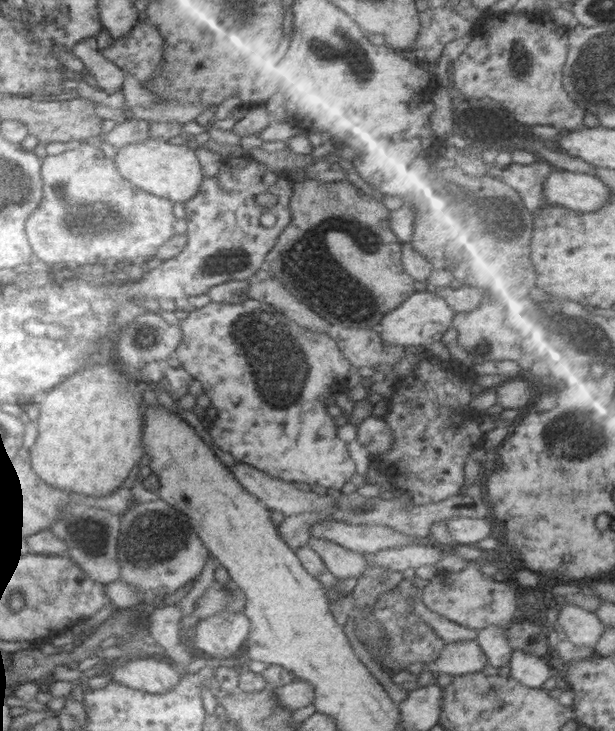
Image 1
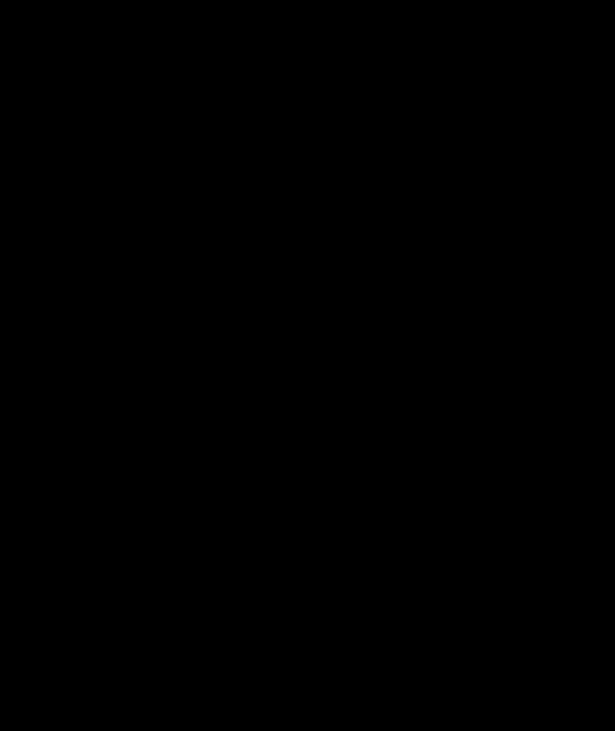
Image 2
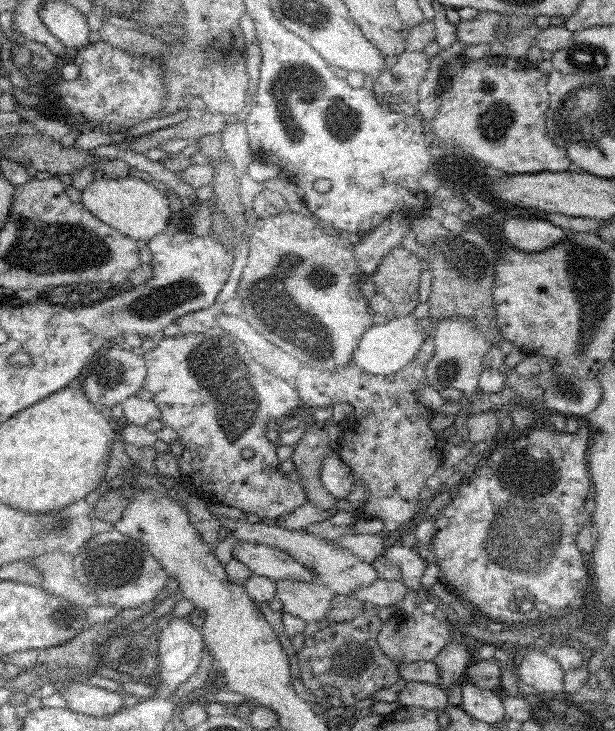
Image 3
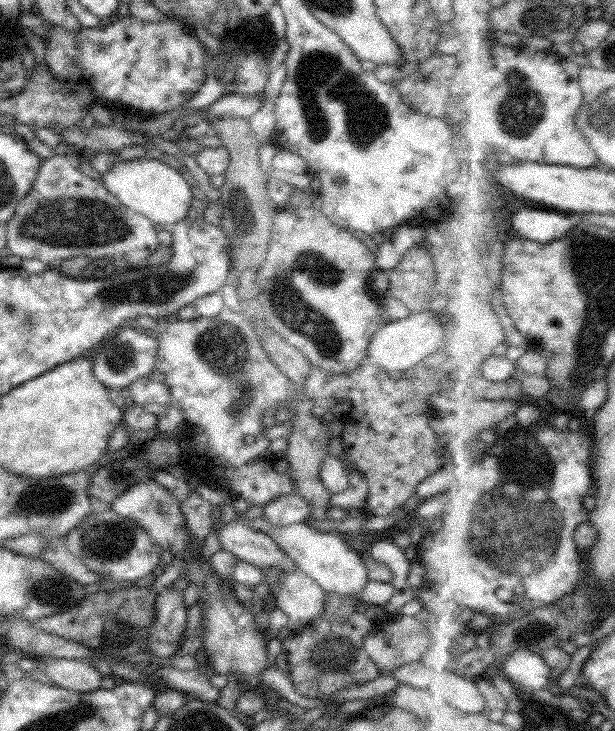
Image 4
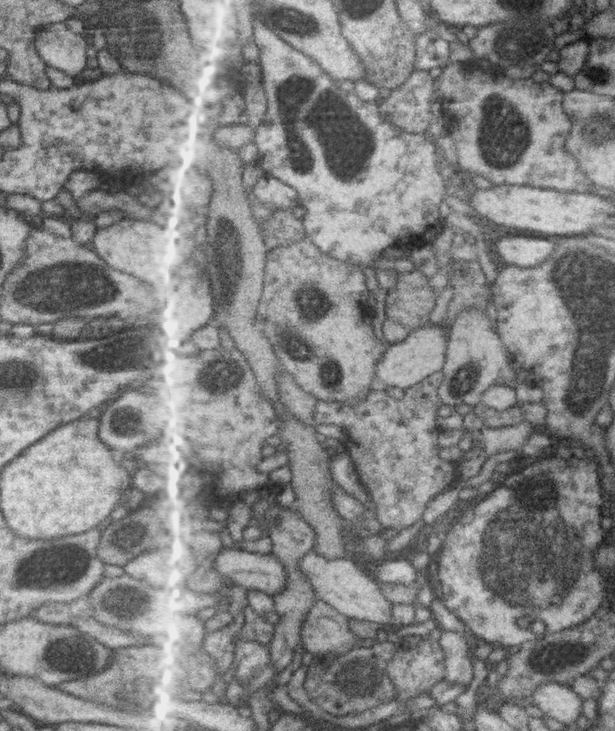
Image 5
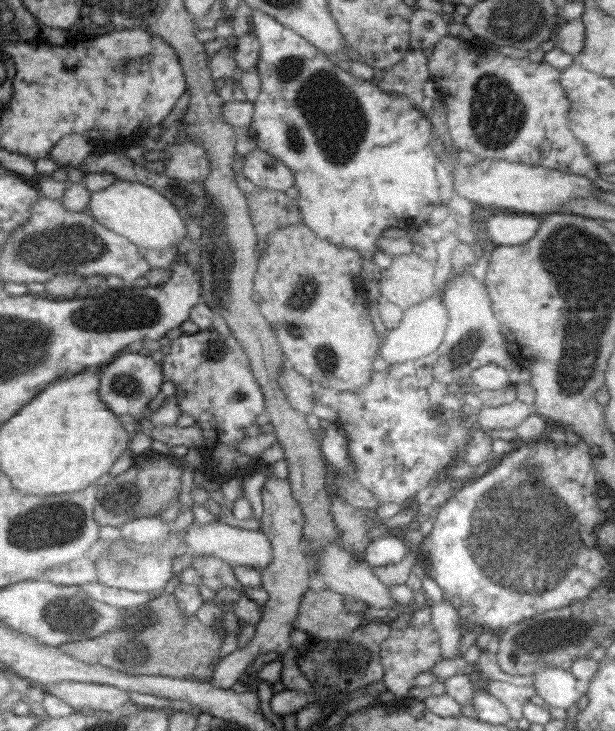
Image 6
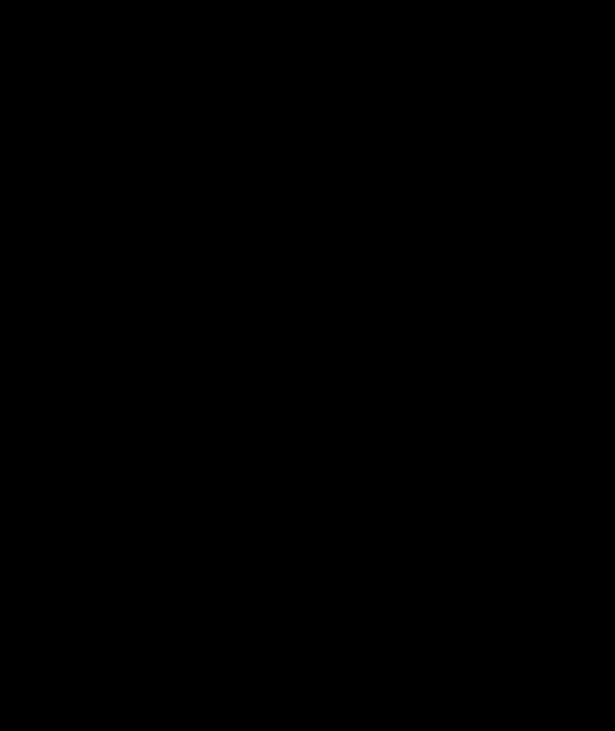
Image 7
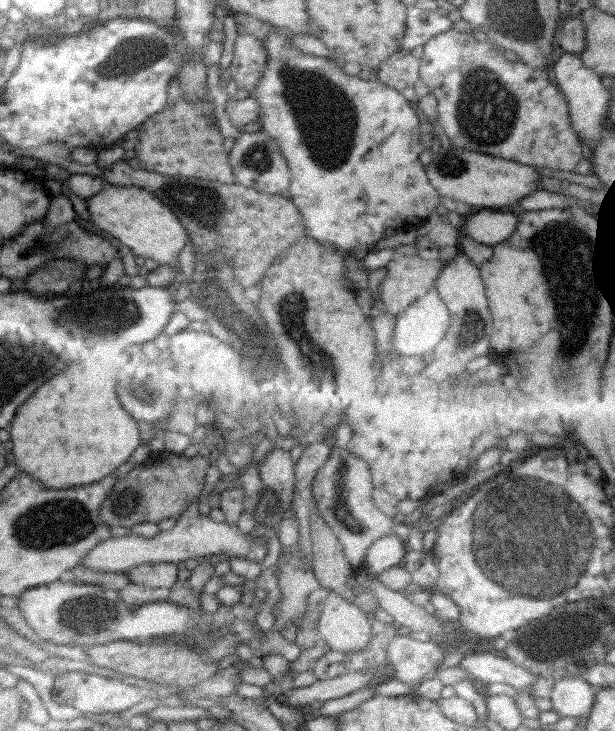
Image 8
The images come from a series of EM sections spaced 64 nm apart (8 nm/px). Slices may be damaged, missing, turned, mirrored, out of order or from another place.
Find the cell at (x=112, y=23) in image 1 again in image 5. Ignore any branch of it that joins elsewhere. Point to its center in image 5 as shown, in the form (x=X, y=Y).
(x=56, y=44)

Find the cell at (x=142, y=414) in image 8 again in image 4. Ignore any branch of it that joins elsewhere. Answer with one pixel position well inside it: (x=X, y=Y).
(x=131, y=356)

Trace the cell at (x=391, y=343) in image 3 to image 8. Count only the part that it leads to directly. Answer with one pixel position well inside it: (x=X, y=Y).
(x=417, y=332)

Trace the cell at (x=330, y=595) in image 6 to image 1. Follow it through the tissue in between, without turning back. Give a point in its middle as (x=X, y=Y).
(x=340, y=563)

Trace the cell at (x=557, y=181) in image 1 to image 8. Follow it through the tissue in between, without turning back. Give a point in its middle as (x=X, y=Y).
(x=490, y=228)

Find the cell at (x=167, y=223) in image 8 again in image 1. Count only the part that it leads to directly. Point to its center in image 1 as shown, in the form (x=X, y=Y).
(x=172, y=172)

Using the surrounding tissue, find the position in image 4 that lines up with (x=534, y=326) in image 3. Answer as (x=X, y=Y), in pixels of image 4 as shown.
(x=543, y=320)

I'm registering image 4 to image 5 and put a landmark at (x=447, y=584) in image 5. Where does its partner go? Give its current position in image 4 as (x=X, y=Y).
(x=433, y=567)

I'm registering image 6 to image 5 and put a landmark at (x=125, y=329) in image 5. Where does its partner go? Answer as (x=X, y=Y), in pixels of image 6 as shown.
(x=120, y=290)

